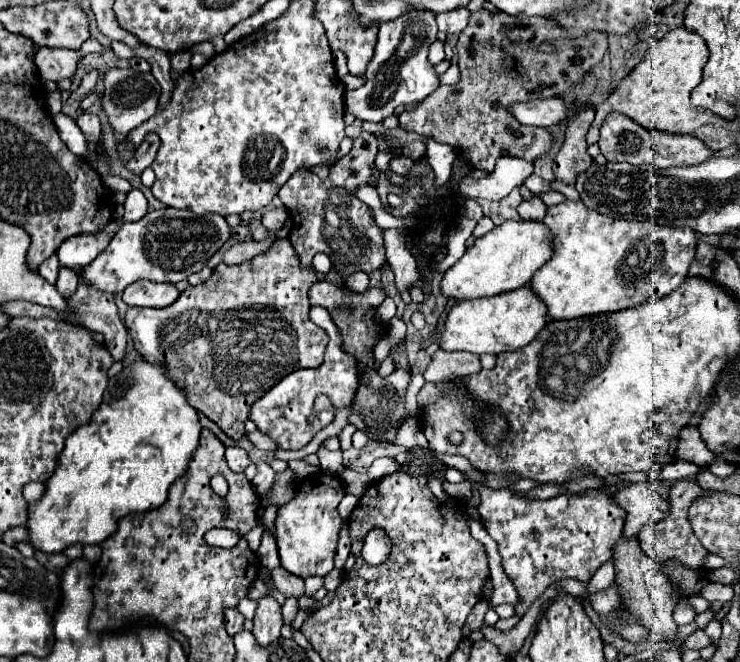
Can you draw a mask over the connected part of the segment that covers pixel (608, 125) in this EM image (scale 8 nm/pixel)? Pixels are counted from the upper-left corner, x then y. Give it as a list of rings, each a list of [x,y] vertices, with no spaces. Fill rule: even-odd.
[[[611,112],[603,126],[601,126],[601,138],[599,138],[599,150],[609,162],[629,162],[635,166],[641,164],[655,164],[659,168],[669,166],[693,166],[705,162],[713,152],[705,148],[705,144],[699,144],[697,138],[691,136],[679,136],[679,134],[655,134],[647,128],[641,128],[627,116],[619,112]]]

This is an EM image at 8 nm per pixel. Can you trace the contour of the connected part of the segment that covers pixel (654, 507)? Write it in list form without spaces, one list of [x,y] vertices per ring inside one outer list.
[[[637,482],[619,488],[613,494],[613,502],[625,510],[625,536],[639,536],[647,522],[663,520],[669,510],[669,502],[659,498],[647,482]]]

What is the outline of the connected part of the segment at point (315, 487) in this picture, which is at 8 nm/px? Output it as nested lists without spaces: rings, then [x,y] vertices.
[[[315,472],[299,488],[291,502],[279,506],[275,520],[275,538],[279,546],[281,566],[301,578],[325,576],[333,570],[333,556],[341,530],[341,516],[337,506],[345,496],[345,488],[337,476]]]

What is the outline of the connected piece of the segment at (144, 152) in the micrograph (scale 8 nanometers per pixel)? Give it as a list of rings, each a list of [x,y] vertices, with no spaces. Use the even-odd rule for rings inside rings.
[[[149,134],[149,136],[145,138],[145,142],[143,142],[143,144],[137,148],[135,156],[133,156],[133,158],[127,162],[127,170],[129,170],[131,174],[141,176],[141,172],[143,172],[145,168],[149,168],[149,166],[151,166],[151,162],[155,160],[157,148],[159,148],[157,134]]]

